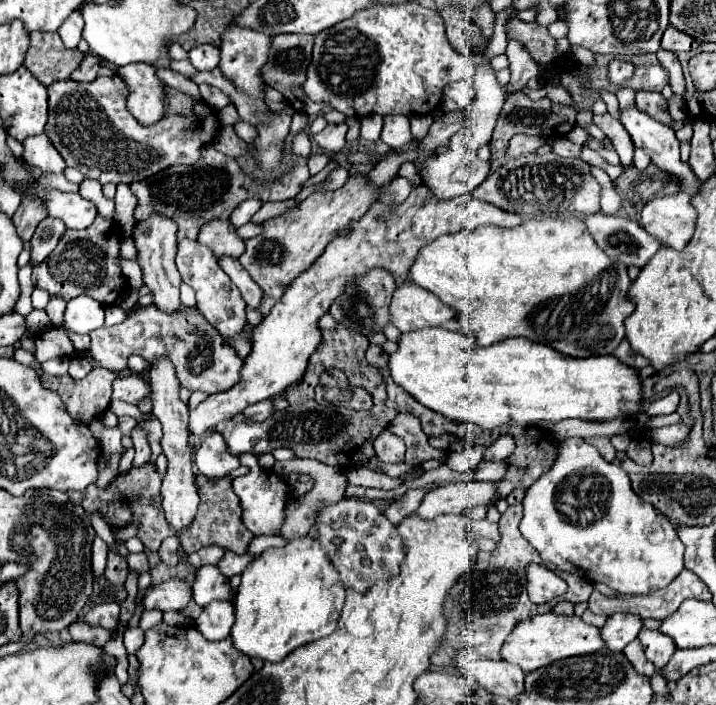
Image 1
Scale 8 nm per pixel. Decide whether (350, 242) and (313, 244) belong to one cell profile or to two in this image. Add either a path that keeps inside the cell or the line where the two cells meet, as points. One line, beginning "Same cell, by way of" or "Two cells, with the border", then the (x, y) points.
Two cells, with the border (285, 291), (304, 270), (307, 270), (322, 255), (326, 246), (337, 235), (349, 230), (350, 222), (358, 221), (369, 211), (370, 206), (378, 200)

